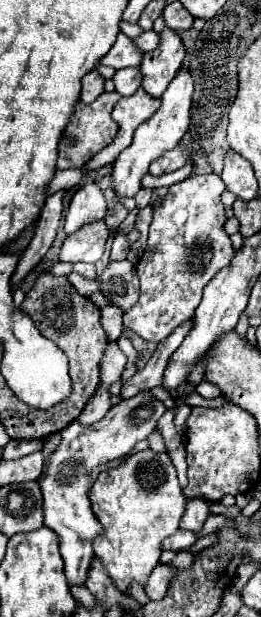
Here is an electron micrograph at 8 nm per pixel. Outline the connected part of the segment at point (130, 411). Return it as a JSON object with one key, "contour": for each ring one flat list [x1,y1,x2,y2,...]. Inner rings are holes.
{"contour":[[141,391,139,395,111,407,101,421,89,427,75,421,61,431,61,443,51,453,51,461,39,477,39,487,43,493,45,525,59,535,59,551,65,561,65,577,69,587,85,587,91,561,95,557,93,541,99,537,99,533,103,533,103,527,93,513,89,499,93,485,91,471,113,459,131,455,135,443,147,439,155,431,163,413,165,405,153,399,149,391]]}

